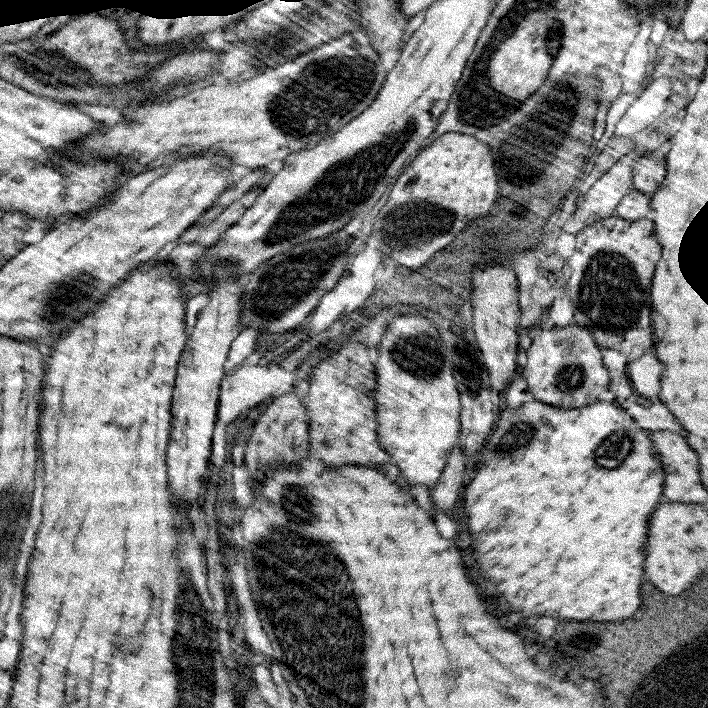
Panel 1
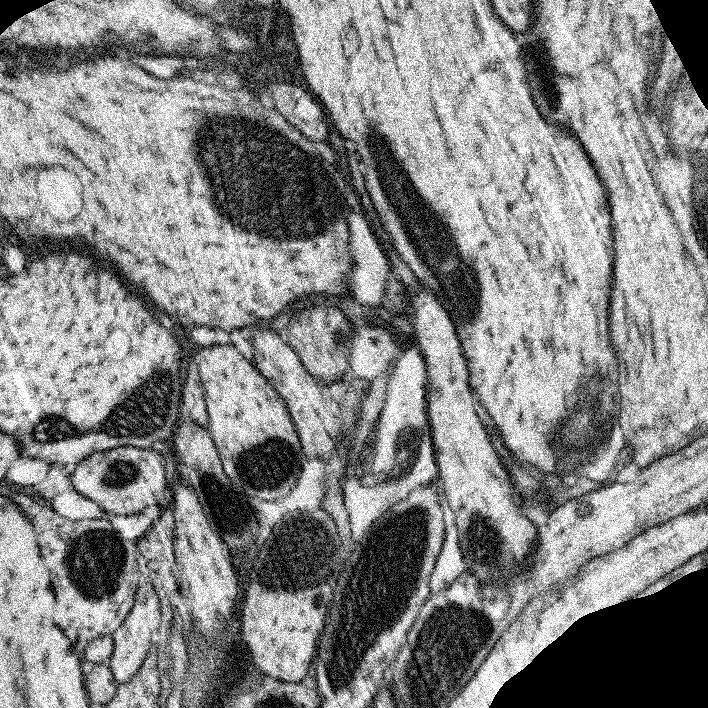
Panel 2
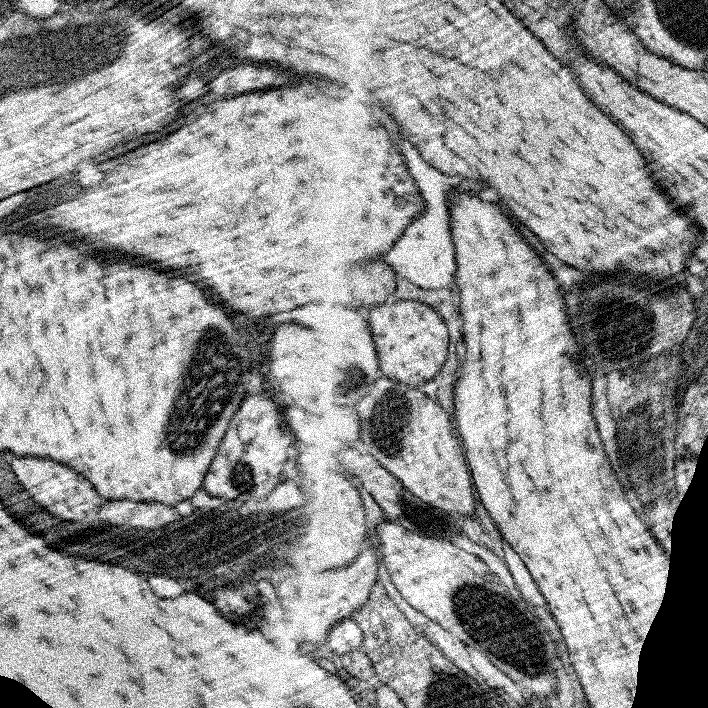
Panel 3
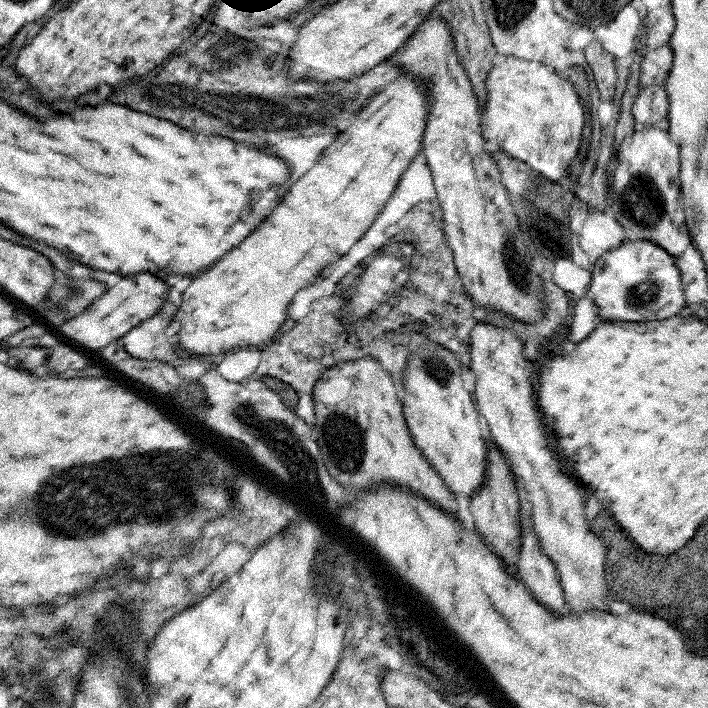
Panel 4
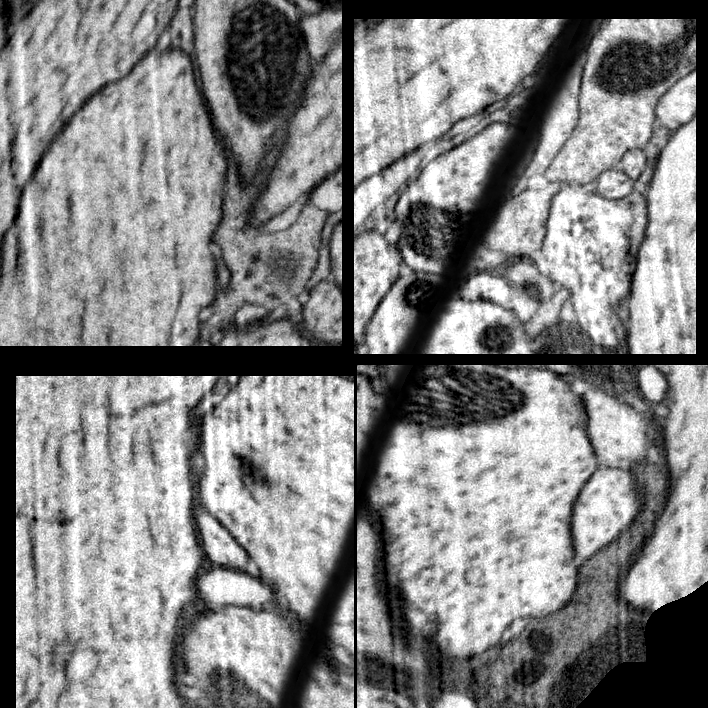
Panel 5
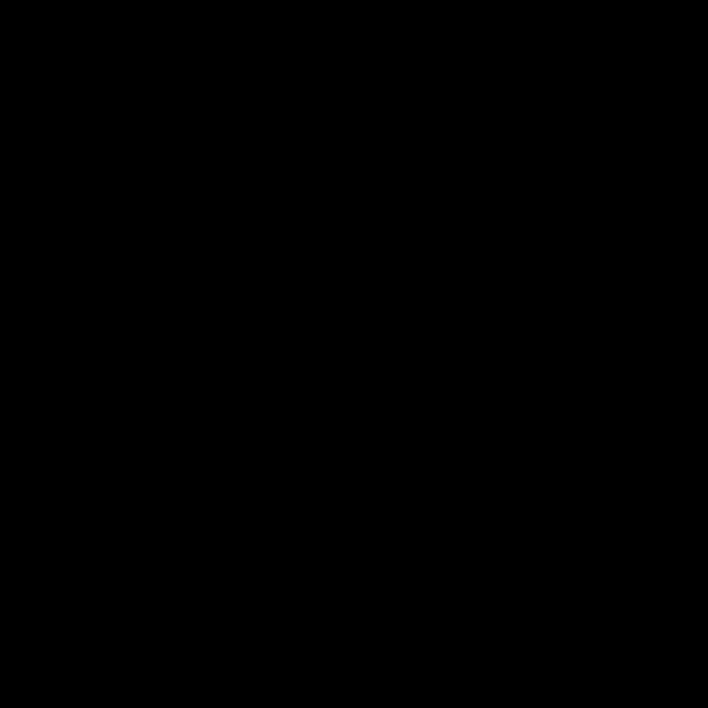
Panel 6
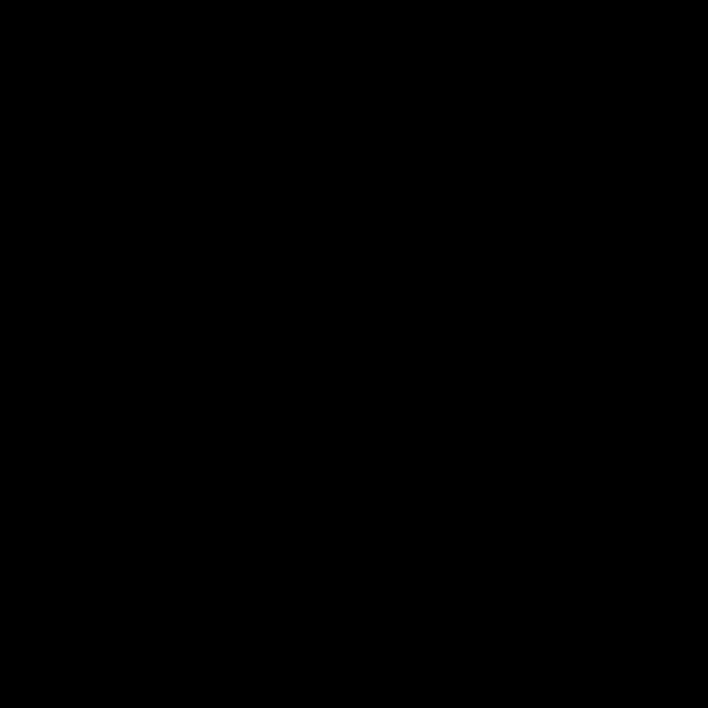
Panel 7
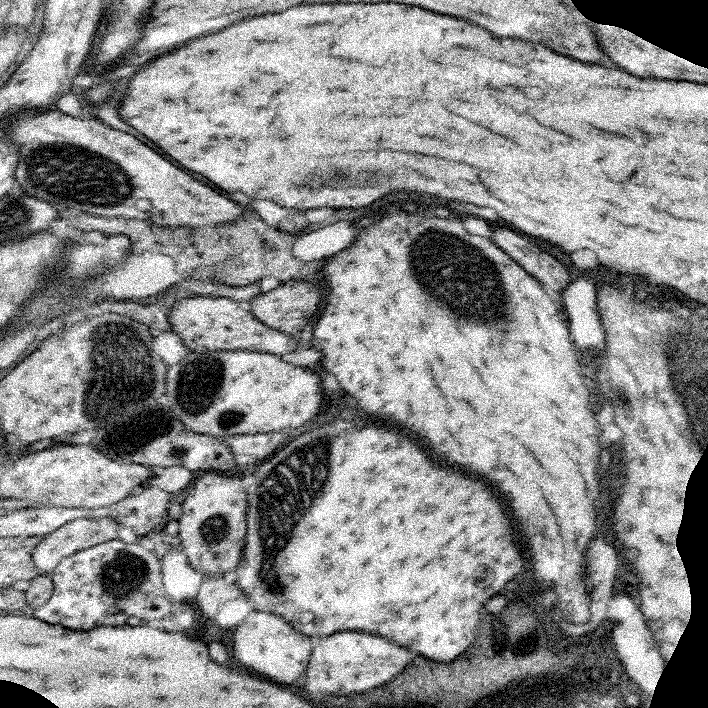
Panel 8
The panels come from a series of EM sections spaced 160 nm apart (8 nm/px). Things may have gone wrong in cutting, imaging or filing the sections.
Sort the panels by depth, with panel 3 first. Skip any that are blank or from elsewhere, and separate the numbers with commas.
3, 5, 8, 2, 1, 4

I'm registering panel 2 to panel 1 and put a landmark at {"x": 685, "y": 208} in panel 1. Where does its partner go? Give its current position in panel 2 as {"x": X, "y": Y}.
{"x": 41, "y": 666}

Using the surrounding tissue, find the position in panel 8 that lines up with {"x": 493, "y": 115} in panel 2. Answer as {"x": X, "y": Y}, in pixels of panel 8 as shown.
{"x": 498, "y": 92}

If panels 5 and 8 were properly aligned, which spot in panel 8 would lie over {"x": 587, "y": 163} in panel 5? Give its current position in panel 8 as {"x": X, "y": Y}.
{"x": 29, "y": 561}

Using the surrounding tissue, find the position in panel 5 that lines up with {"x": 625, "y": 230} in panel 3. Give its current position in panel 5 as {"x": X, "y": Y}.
{"x": 176, "y": 86}

